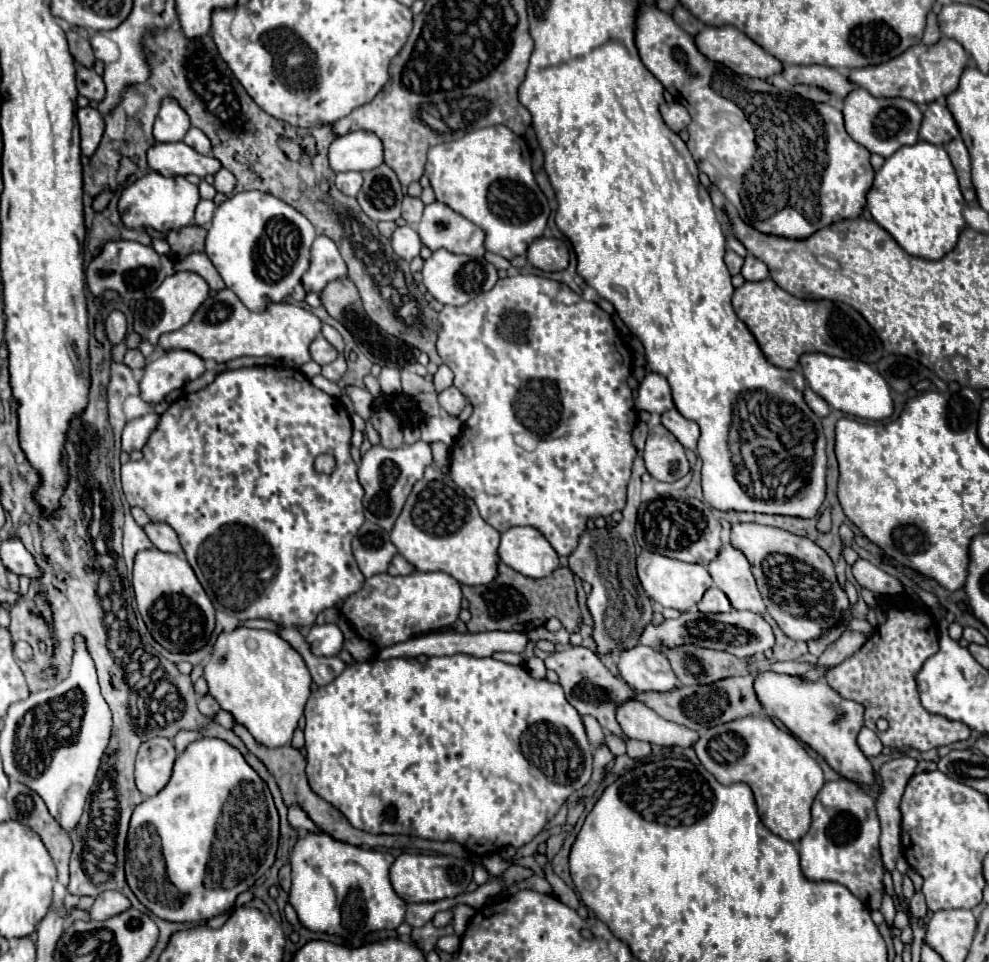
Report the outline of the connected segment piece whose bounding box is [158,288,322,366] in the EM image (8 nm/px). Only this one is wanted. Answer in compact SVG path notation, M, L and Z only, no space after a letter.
M224 288L200 306L186 326L164 334L158 346L164 350L190 350L214 362L228 362L240 356L270 356L288 358L300 366L310 360L308 346L320 334L320 326L320 318L312 312L288 302L270 302L262 312L252 312L232 290Z

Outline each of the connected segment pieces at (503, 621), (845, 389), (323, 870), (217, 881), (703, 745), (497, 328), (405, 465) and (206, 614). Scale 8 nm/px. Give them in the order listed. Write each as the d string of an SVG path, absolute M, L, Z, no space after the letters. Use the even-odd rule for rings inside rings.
M504 562L498 564L498 576L488 586L460 586L464 598L470 602L470 622L468 632L486 632L486 630L518 630L530 632L536 626L542 626L548 618L558 618L562 626L572 634L580 632L582 612L576 600L576 584L570 568L558 568L546 578L528 578Z
M804 354L800 358L800 368L810 384L810 388L822 396L834 410L864 420L884 420L894 414L892 390L878 370L860 360L844 360L826 354Z
M306 832L304 836L298 838L298 842L294 844L292 856L290 856L290 866L292 866L292 890L290 890L290 904L294 906L294 910L298 912L298 920L308 928L308 930L316 930L316 932L328 932L328 934L338 934L338 936L354 936L360 934L360 942L362 942L362 934L372 932L372 930L384 930L384 928L396 928L398 924L404 922L404 914L406 914L406 902L392 890L390 878L388 878L388 870L394 862L394 856L388 852L376 852L376 850L362 850L358 846L350 846L346 842L334 840L330 834L326 832Z
M202 736L198 740L194 740L192 744L186 746L186 750L176 758L174 762L174 772L172 772L172 778L170 782L152 798L146 798L142 804L136 806L134 814L132 814L132 820L130 820L130 832L128 832L128 848L126 848L126 880L128 880L128 886L132 888L132 892L136 894L136 898L158 918L162 920L168 920L168 922L204 922L208 918L214 918L214 916L220 916L220 914L226 914L234 908L236 904L236 898L238 894L242 894L244 890L252 888L254 882L266 874L266 870L274 864L276 860L276 848L278 848L278 824L280 824L280 818L278 818L278 812L276 812L276 806L274 806L274 800L272 800L272 794L266 786L266 782L256 774L256 770L244 760L244 756L238 752L238 748L234 748L232 744L226 744L224 740L218 740L218 738L208 738L208 736ZM162 854L164 854L164 862L166 862L166 874L170 878L170 882L174 884L174 892L168 892L164 894L162 890Z
M746 716L714 728L694 744L702 766L720 782L746 782L756 798L762 824L776 836L798 842L810 826L810 806L824 784L820 764L786 730L780 730L766 716Z
M534 274L506 276L506 278L498 280L490 292L476 296L474 300L466 302L464 306L444 306L444 310L440 312L440 334L438 334L436 346L438 346L438 354L444 360L444 364L450 366L450 370L454 372L454 386L474 406L474 412L468 418L468 422L464 424L460 438L452 446L450 476L476 502L480 516L490 526L494 526L498 532L506 532L514 526L534 526L536 530L540 530L546 536L546 540L552 544L552 548L560 556L568 556L574 550L578 536L584 532L588 518L610 516L612 512L624 508L626 486L630 480L630 468L632 468L632 460L636 458L636 448L632 444L632 430L638 422L638 414L634 410L632 390L628 388L628 382L626 382L630 376L632 358L630 358L630 352L620 342L610 314L606 314L596 302L586 302L584 298L580 298L576 292L572 292L562 282L554 282L554 280L548 280L542 276L534 276ZM516 434L524 434L526 438L536 442L536 446L532 450L522 448L514 440Z
M416 442L412 446L400 446L400 448L386 448L382 444L372 446L364 456L362 464L358 468L360 484L364 486L364 516L366 520L378 524L386 532L392 530L394 520L400 516L402 506L412 492L414 482L418 482L424 474L424 468L432 464L432 450L426 442Z
M158 548L138 552L134 558L136 604L150 634L170 652L194 652L208 642L214 630L214 606L200 586L188 560Z

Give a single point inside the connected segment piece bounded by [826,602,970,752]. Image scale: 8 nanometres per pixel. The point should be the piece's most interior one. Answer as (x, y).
(882, 675)

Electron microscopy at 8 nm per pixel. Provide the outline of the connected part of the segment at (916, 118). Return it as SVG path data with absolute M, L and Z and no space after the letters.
M856 88L846 96L842 114L844 114L844 122L846 122L846 132L850 134L850 138L856 140L858 144L862 144L872 154L880 154L886 158L886 156L892 156L898 148L918 142L922 110L912 100L874 98L874 96L870 96L870 92L866 92L866 88Z

